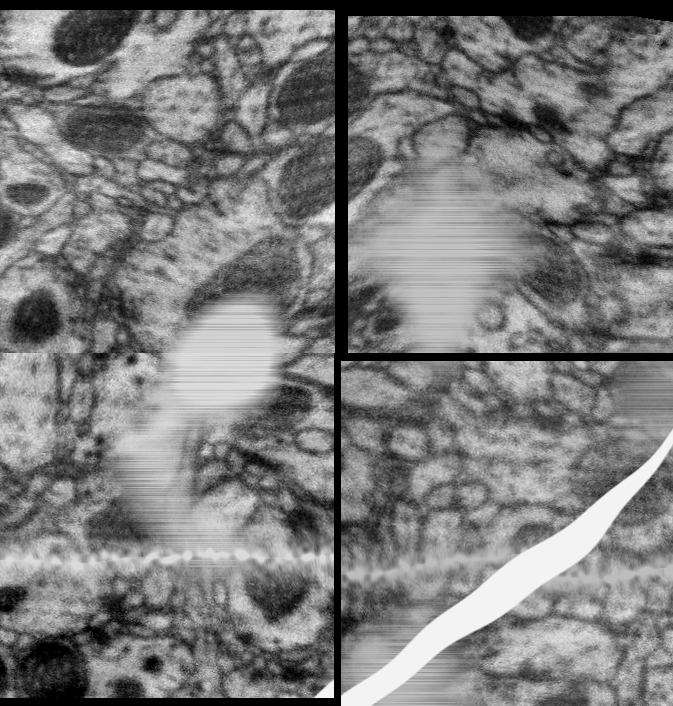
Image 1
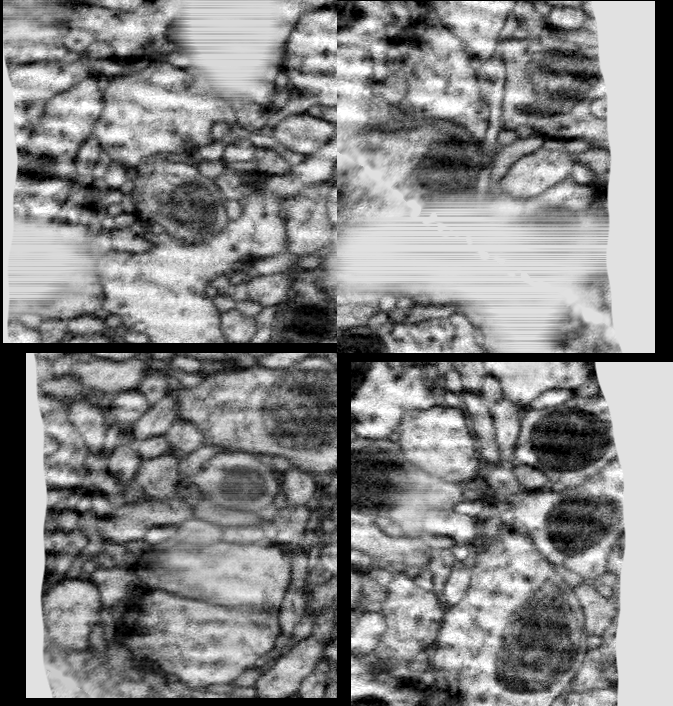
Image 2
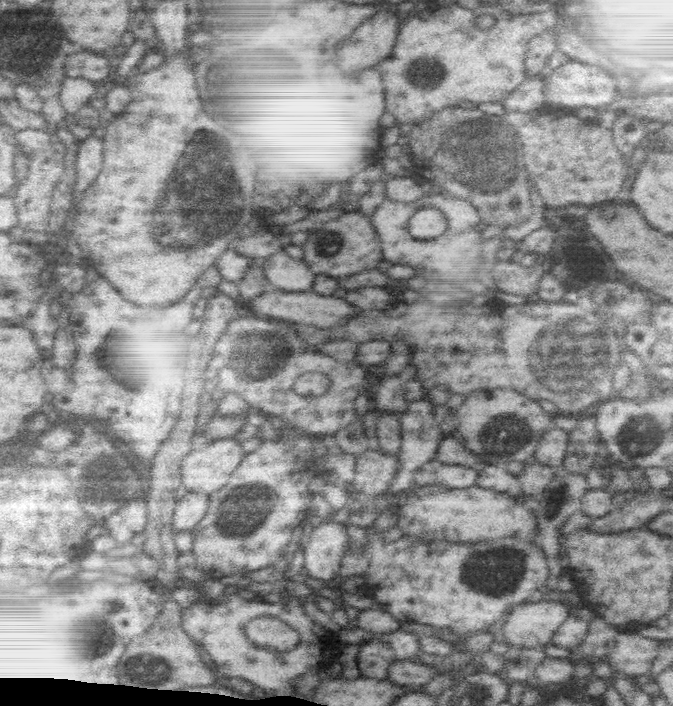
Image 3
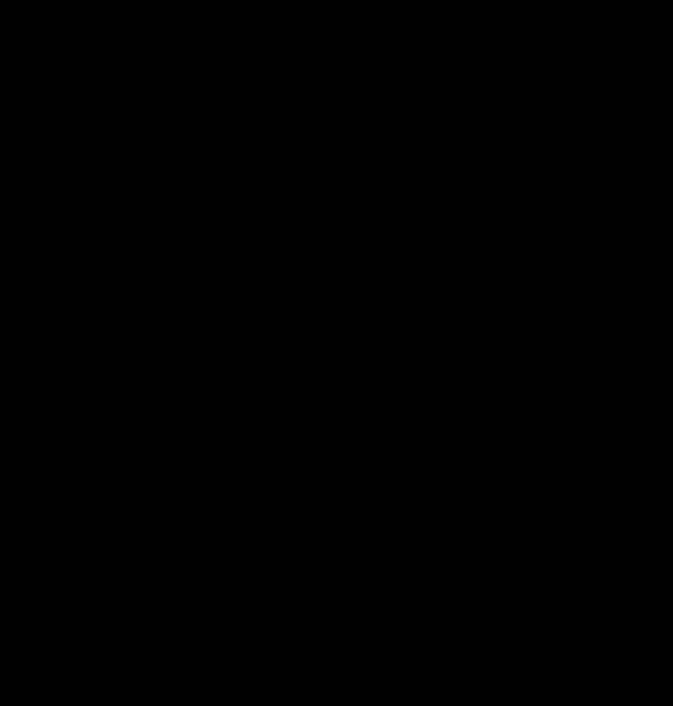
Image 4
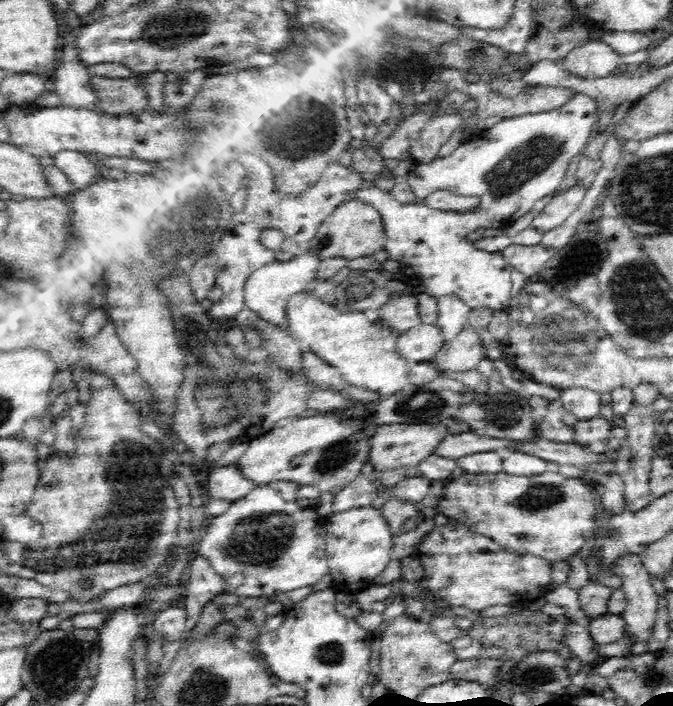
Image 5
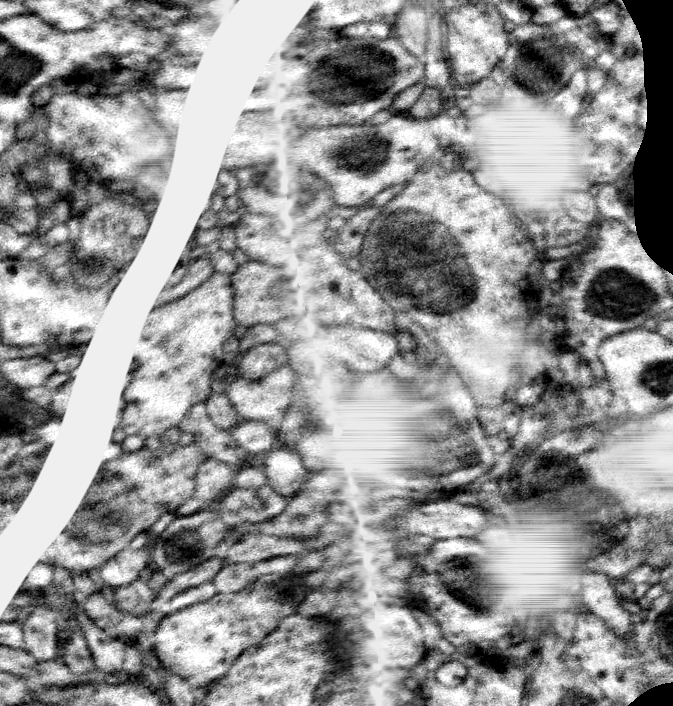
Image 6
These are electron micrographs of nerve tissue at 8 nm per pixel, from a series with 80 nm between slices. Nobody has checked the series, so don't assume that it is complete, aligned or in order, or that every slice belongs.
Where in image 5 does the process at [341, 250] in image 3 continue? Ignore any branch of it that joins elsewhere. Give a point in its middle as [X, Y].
[355, 230]

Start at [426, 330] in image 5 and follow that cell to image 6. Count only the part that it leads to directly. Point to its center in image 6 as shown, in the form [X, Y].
[255, 437]

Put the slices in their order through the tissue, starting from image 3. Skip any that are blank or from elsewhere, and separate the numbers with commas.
3, 1, 2, 6, 5

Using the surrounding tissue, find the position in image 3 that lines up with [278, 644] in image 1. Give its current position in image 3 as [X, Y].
[242, 571]

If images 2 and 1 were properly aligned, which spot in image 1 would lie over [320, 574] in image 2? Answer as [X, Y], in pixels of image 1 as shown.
[663, 659]

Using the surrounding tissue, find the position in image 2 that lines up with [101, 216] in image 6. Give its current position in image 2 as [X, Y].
[171, 173]

